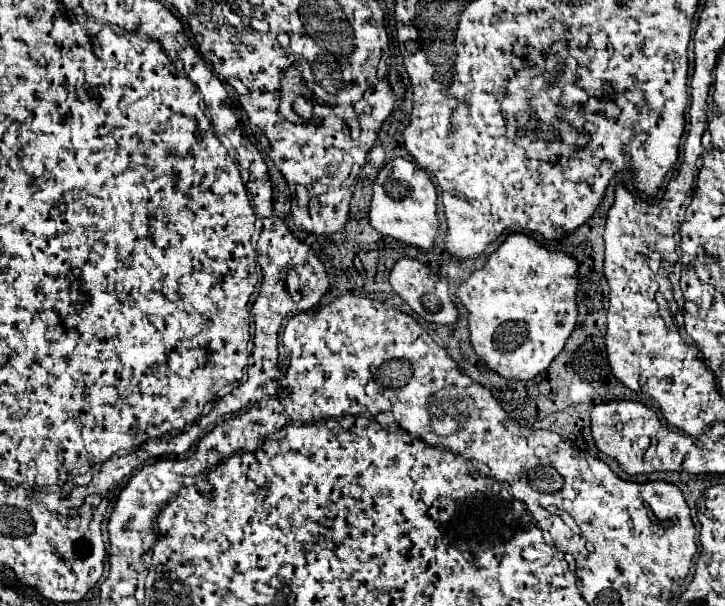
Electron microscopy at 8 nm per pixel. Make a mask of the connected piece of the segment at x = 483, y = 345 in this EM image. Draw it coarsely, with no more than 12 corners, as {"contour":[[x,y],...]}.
{"contour":[[510,234],[456,292],[476,356],[530,380],[576,326],[578,262]]}

